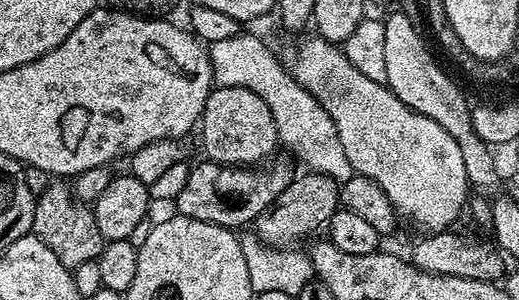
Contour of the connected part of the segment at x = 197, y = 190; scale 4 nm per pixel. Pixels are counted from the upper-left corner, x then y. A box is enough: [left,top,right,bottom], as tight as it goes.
[175,164,291,230]

